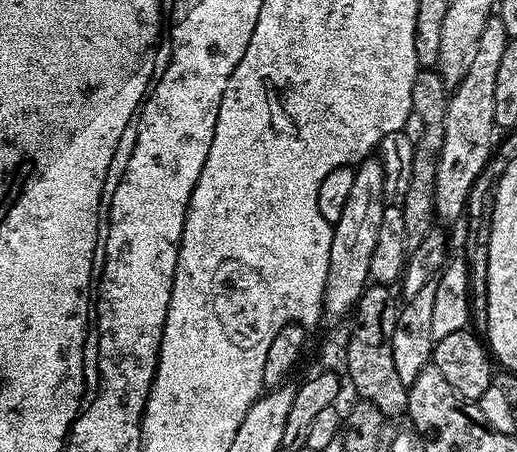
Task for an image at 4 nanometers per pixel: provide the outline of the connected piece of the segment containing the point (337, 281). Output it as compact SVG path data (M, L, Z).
M368 157L355 167L355 176L341 221L333 224L333 241L329 249L329 273L323 290L323 309L329 316L343 315L354 308L367 286L371 274L369 261L373 249L377 249L377 233L381 229L381 217L388 204L383 202L385 193L385 173L378 158Z

